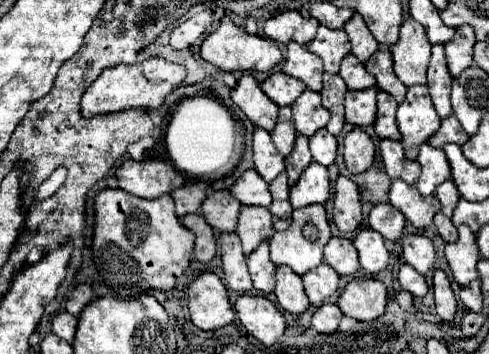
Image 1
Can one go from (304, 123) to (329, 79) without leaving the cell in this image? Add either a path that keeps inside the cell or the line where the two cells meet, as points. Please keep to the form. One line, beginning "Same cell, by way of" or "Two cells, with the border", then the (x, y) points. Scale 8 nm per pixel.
Two cells, with the border (320, 92), (322, 98), (321, 106), (323, 106), (325, 110), (328, 110), (330, 112), (330, 120), (326, 128)

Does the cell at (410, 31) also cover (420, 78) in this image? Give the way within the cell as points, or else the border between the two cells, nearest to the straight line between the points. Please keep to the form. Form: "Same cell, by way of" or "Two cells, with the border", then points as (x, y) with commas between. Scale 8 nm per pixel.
Same cell, by way of (409, 69)

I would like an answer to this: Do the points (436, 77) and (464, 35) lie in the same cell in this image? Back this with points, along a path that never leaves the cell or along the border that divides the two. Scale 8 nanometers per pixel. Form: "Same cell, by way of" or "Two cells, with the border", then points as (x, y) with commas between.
Two cells, with the border (444, 45), (446, 52), (447, 68), (449, 69), (449, 74), (451, 74), (451, 76), (454, 79)

